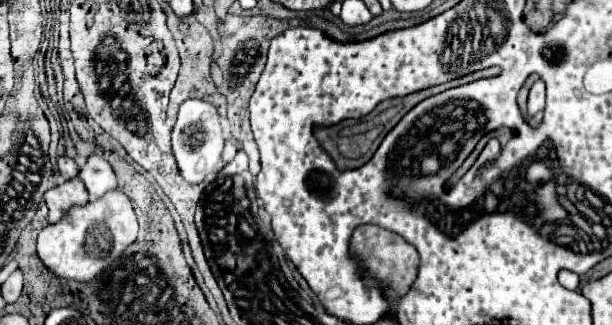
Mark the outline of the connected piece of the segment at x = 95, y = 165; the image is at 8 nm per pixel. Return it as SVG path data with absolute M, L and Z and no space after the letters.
M91 155L87 159L87 163L79 169L79 177L85 183L91 199L99 199L107 191L117 187L117 179L111 165L99 155Z

